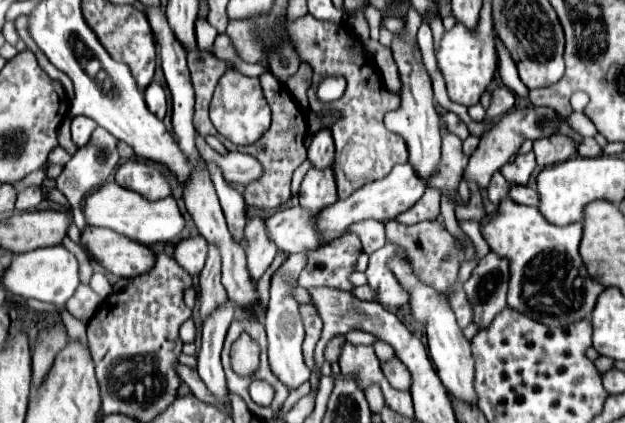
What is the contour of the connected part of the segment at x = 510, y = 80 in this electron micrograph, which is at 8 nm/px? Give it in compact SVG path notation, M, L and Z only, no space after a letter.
M493 30L493 38L495 38L495 48L497 48L497 60L499 60L499 66L497 66L497 72L503 80L503 84L513 90L517 96L521 98L527 98L529 96L529 88L521 82L519 78L519 72L517 72L517 66L515 66L515 60L511 60L511 54L507 48L503 48L503 42L499 40L497 32Z

